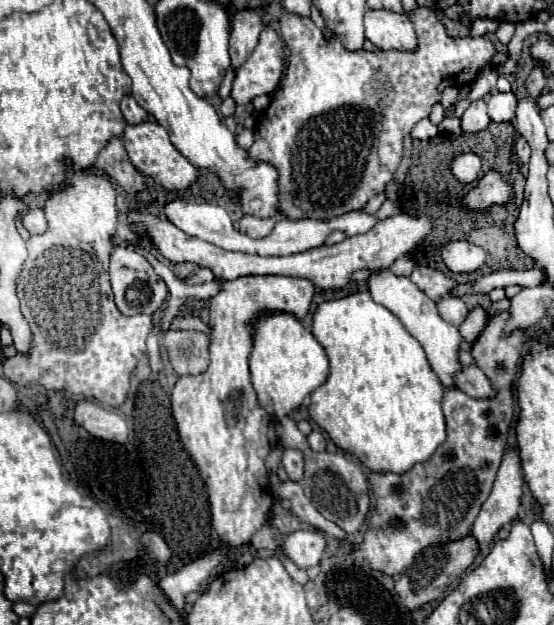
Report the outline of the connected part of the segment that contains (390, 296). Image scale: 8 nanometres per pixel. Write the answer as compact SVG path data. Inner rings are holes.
M376 269L370 271L370 279L368 279L368 291L372 295L372 299L386 307L388 311L392 311L400 323L406 327L406 331L418 339L418 343L422 345L422 349L426 351L428 363L432 367L432 371L436 373L436 377L440 379L444 389L456 387L454 379L458 375L458 371L462 371L458 353L460 353L460 345L464 341L464 337L460 335L458 327L454 327L452 323L444 321L438 315L438 305L436 301L432 301L430 297L426 297L426 293L422 289L418 289L416 283L412 283L408 277L398 277L394 275L390 269Z

